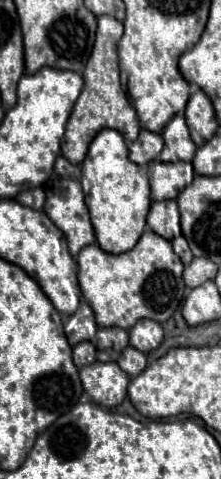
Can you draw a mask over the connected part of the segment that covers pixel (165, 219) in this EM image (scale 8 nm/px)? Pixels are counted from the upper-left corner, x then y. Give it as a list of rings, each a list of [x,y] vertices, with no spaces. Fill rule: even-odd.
[[[165,200],[165,202],[153,202],[149,216],[147,216],[147,226],[167,238],[173,240],[177,234],[181,234],[179,228],[179,210],[177,210],[177,202],[175,200]]]

